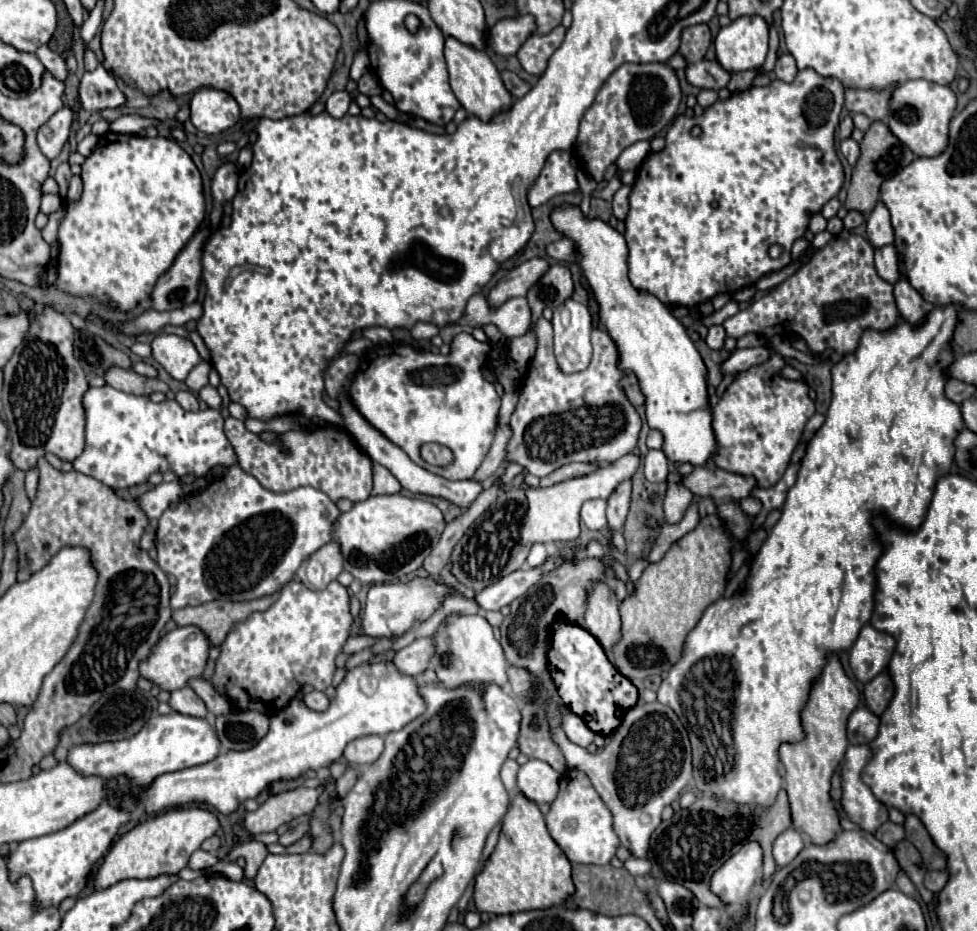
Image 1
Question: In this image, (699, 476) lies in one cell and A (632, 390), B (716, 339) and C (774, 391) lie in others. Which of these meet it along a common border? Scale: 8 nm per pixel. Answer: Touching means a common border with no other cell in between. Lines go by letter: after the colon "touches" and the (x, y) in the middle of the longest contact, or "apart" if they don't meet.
A: apart
B: apart
C: touches (739, 474)

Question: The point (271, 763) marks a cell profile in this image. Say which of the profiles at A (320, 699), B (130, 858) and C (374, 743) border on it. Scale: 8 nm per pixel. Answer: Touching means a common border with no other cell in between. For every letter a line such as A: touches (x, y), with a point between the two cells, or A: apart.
A: touches (317, 710)
B: touches (173, 807)
C: touches (357, 738)

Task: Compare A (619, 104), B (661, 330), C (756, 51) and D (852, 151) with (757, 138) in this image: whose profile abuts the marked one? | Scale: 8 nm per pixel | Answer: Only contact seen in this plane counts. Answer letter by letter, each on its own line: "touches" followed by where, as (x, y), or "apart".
A: touches (671, 122)
B: touches (632, 283)
C: apart
D: touches (840, 155)

